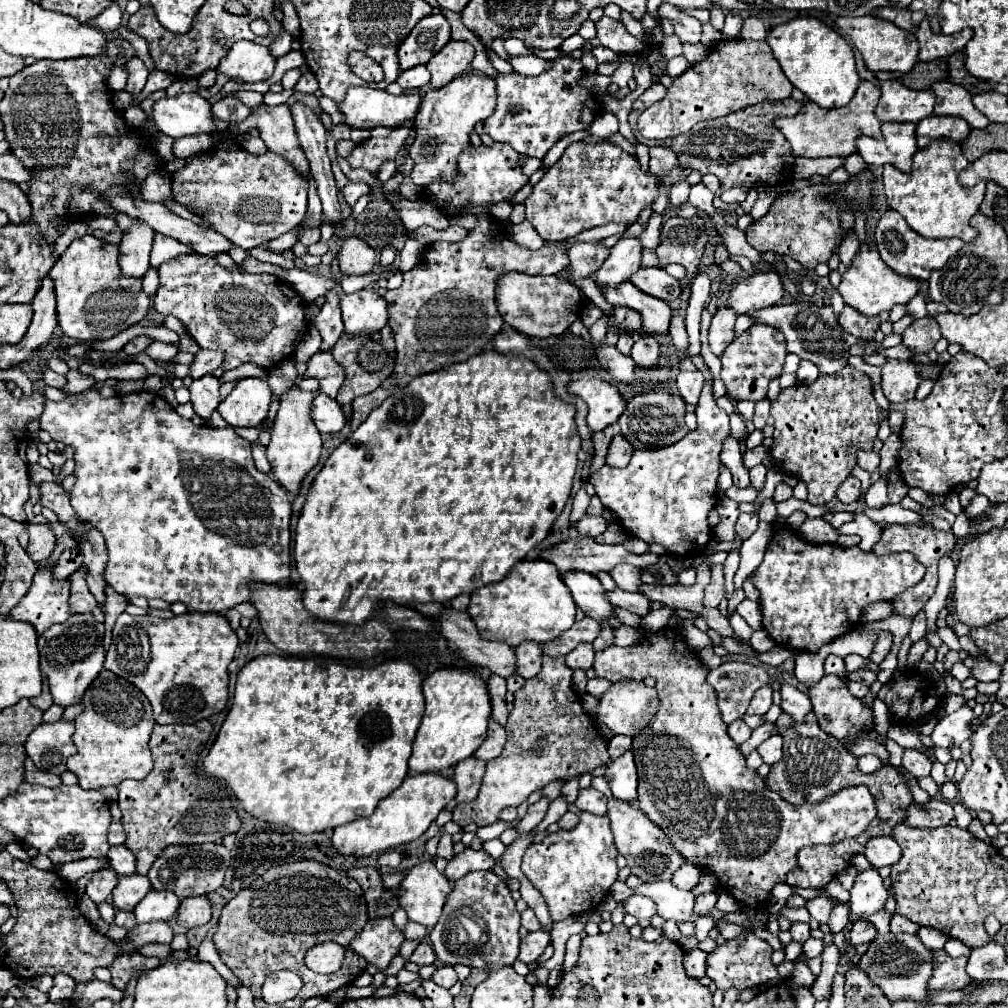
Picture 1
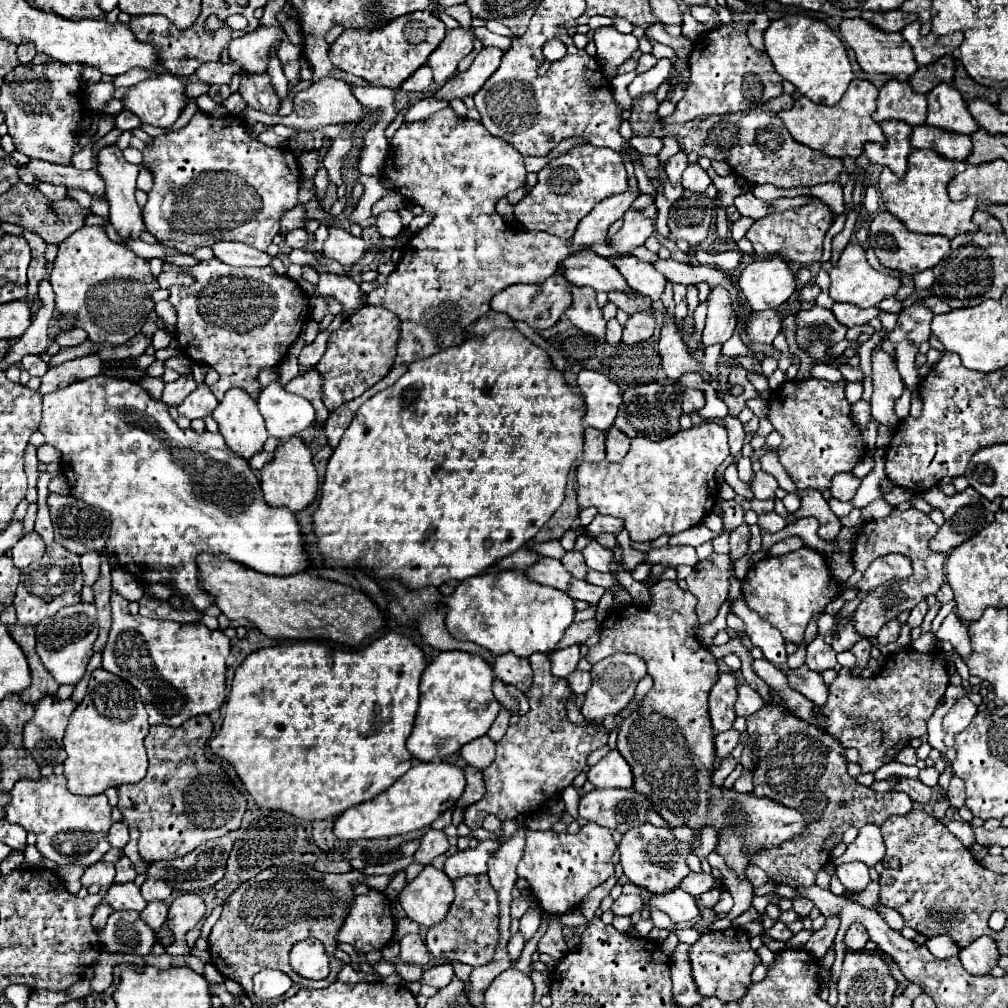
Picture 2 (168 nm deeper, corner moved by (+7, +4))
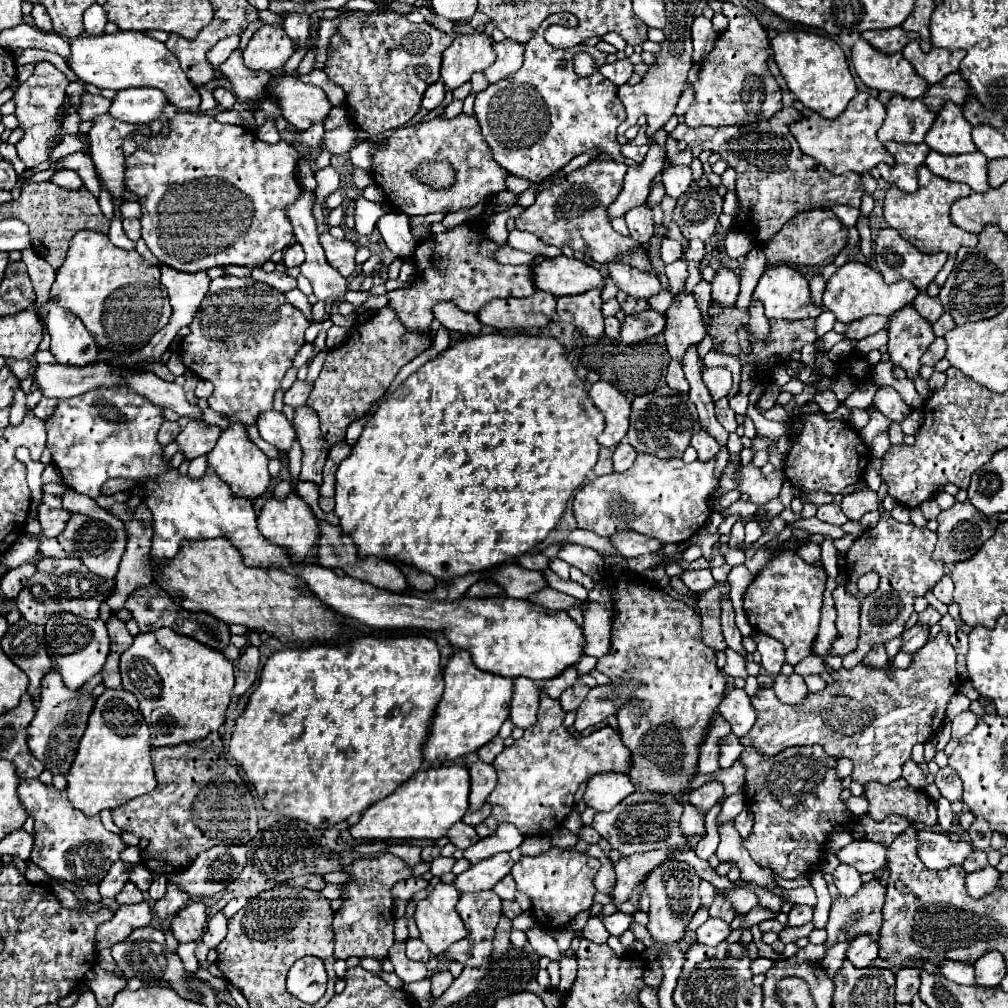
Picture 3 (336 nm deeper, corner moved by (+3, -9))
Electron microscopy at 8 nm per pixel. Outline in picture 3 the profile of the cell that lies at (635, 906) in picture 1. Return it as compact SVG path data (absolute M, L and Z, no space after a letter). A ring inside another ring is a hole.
M616 912L616 914L612 914L612 916L606 916L602 922L604 922L604 926L606 926L606 930L608 930L610 934L620 936L622 932L626 932L626 930L630 928L630 924L632 924L632 914Z

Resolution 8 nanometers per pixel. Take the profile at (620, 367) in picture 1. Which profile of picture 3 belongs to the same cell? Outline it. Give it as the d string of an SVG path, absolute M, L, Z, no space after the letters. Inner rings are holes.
M592 290L578 296L560 296L556 312L562 322L574 324L580 334L590 338L602 338L604 318L600 306L602 306L600 292Z

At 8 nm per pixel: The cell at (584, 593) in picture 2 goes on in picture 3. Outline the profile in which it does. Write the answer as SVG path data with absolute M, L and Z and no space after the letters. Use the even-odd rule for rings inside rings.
M546 588L542 592L536 592L534 596L528 598L534 604L542 604L548 610L566 610L566 608L586 608L590 602L588 600L576 600L574 596L562 594L558 590Z

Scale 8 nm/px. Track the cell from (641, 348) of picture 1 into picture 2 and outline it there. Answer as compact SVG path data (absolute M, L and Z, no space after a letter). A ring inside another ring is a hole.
M640 311L638 315L630 315L622 331L622 343L636 345L648 341L654 333L654 327L656 327L656 319L652 311Z

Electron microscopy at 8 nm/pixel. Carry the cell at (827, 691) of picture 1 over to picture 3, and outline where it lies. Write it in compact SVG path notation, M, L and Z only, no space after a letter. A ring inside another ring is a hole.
M778 674L774 678L774 692L784 704L802 704L806 700L808 688L804 678L798 674L792 674L792 676Z

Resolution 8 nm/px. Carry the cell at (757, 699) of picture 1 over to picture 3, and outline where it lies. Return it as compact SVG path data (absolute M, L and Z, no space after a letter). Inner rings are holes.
M744 690L728 692L722 704L718 706L718 712L726 716L736 736L746 736L746 732L750 732L750 728L756 722L756 710L750 702L750 696Z

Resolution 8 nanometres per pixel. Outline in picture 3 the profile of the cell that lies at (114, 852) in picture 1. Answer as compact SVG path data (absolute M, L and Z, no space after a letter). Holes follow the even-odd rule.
M128 882L122 892L118 892L116 896L116 902L118 904L138 904L144 900L144 894L138 890L138 886L134 882Z

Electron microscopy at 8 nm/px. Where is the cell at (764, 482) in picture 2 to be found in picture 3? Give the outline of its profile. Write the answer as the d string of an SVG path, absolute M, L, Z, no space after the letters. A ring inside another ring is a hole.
M748 464L748 466L736 468L736 472L740 474L740 478L736 478L736 474L720 478L720 490L714 492L714 498L718 498L720 494L732 488L738 488L740 492L748 494L750 502L762 506L780 494L782 480L784 480L782 470L774 470L770 476L762 476L760 468L756 468L754 464Z

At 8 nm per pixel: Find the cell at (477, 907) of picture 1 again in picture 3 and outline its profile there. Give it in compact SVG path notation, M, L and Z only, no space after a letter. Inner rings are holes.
M482 890L482 892L474 892L474 894L462 894L458 904L456 904L456 910L468 930L468 936L454 942L446 954L442 956L442 962L450 964L450 962L460 962L464 966L470 966L470 968L480 968L480 966L486 966L490 962L490 954L492 954L492 940L494 940L494 928L500 920L500 910L502 910L502 900L498 898L498 894L494 890Z

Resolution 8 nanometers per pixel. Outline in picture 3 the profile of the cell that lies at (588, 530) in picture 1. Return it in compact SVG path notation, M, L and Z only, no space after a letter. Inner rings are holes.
M634 530L616 532L608 540L616 548L616 552L622 554L622 556L626 556L626 558L636 558L636 556L650 554L650 552L656 552L656 550L662 548L662 542L652 540L650 536L644 536L644 534L634 532Z

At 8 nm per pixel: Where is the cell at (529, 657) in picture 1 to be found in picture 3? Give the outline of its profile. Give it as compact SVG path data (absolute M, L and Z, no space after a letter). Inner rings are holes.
M514 678L514 696L510 706L510 720L520 728L530 728L540 708L540 692L528 678Z

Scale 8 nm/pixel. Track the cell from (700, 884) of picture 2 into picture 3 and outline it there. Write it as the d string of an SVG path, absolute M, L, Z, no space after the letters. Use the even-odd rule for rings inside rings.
M722 890L720 894L726 902L734 906L736 914L742 914L742 916L748 914L758 904L758 898L752 890Z

